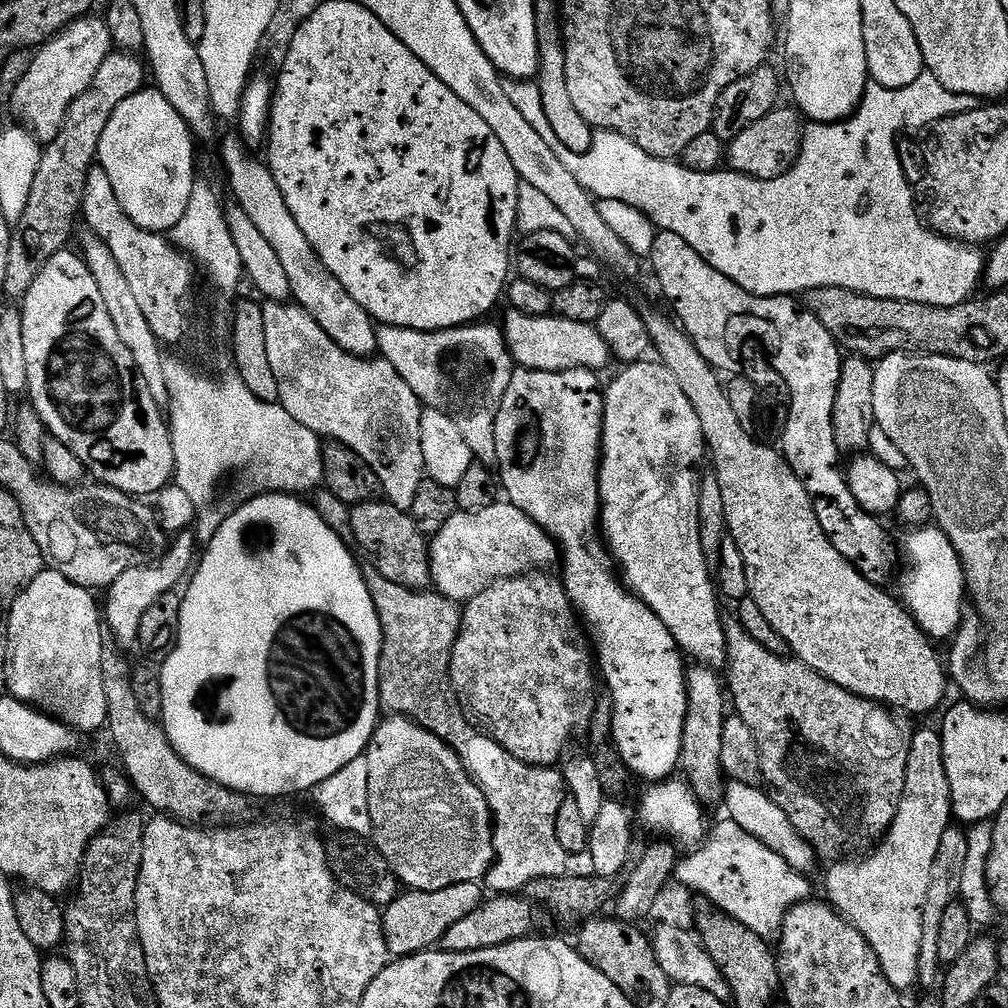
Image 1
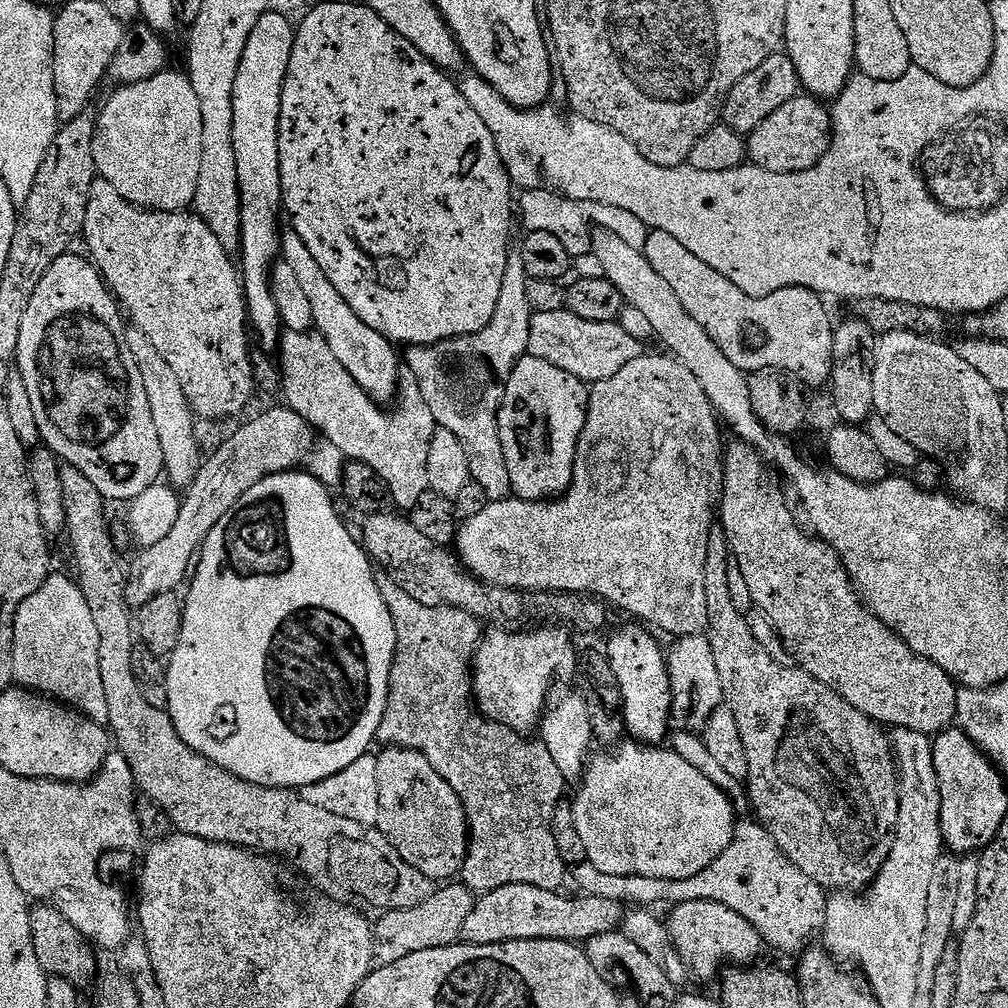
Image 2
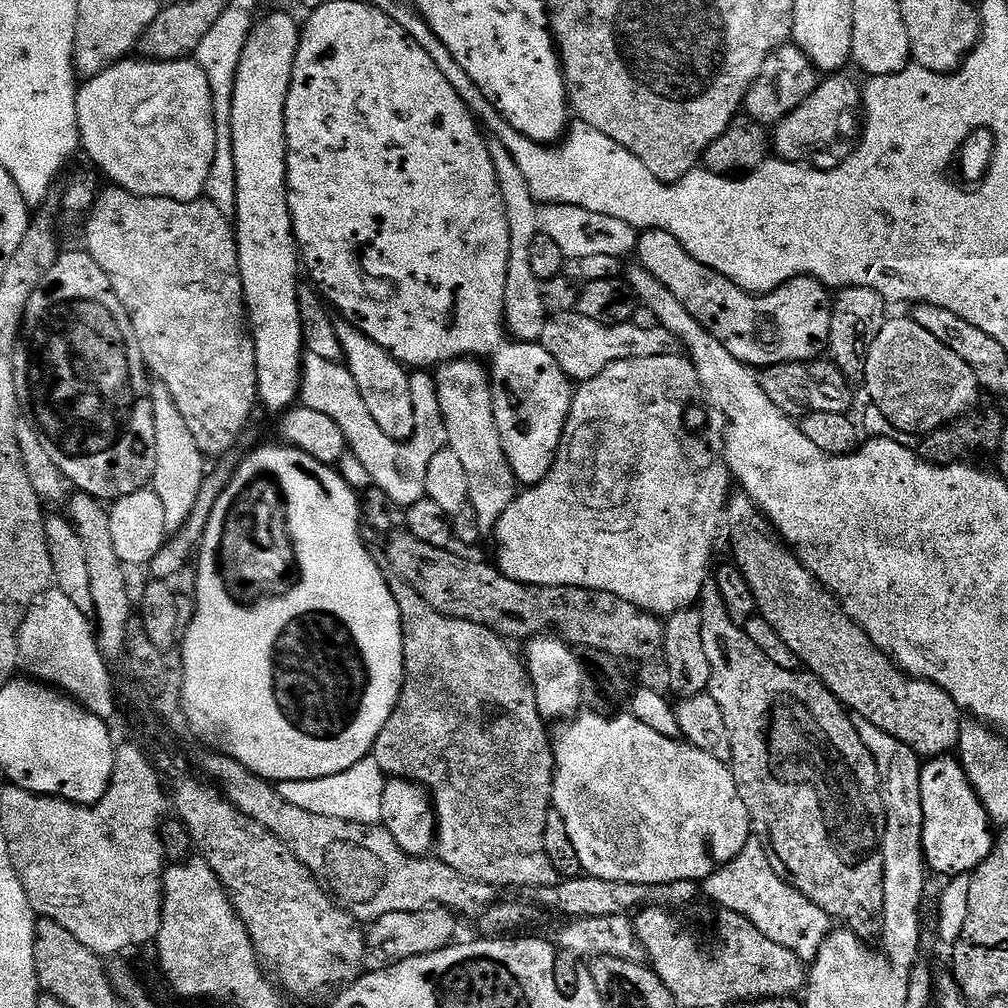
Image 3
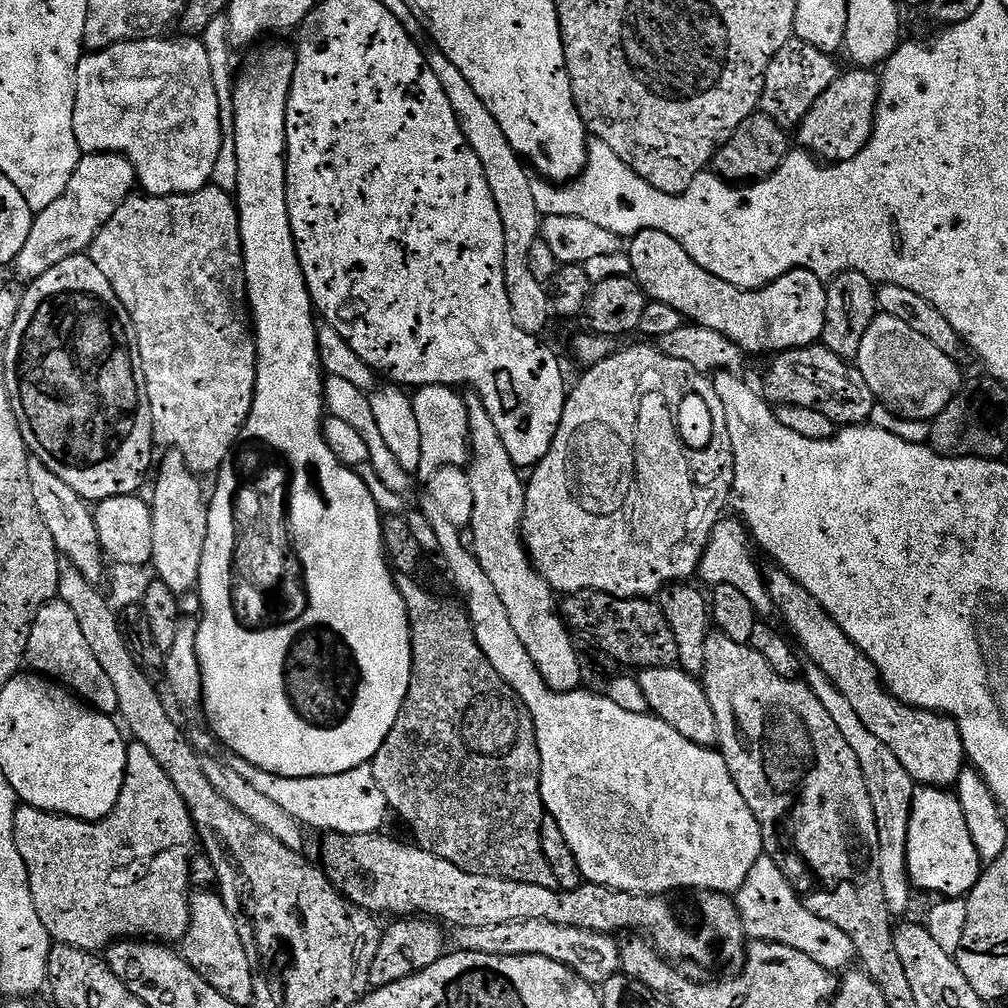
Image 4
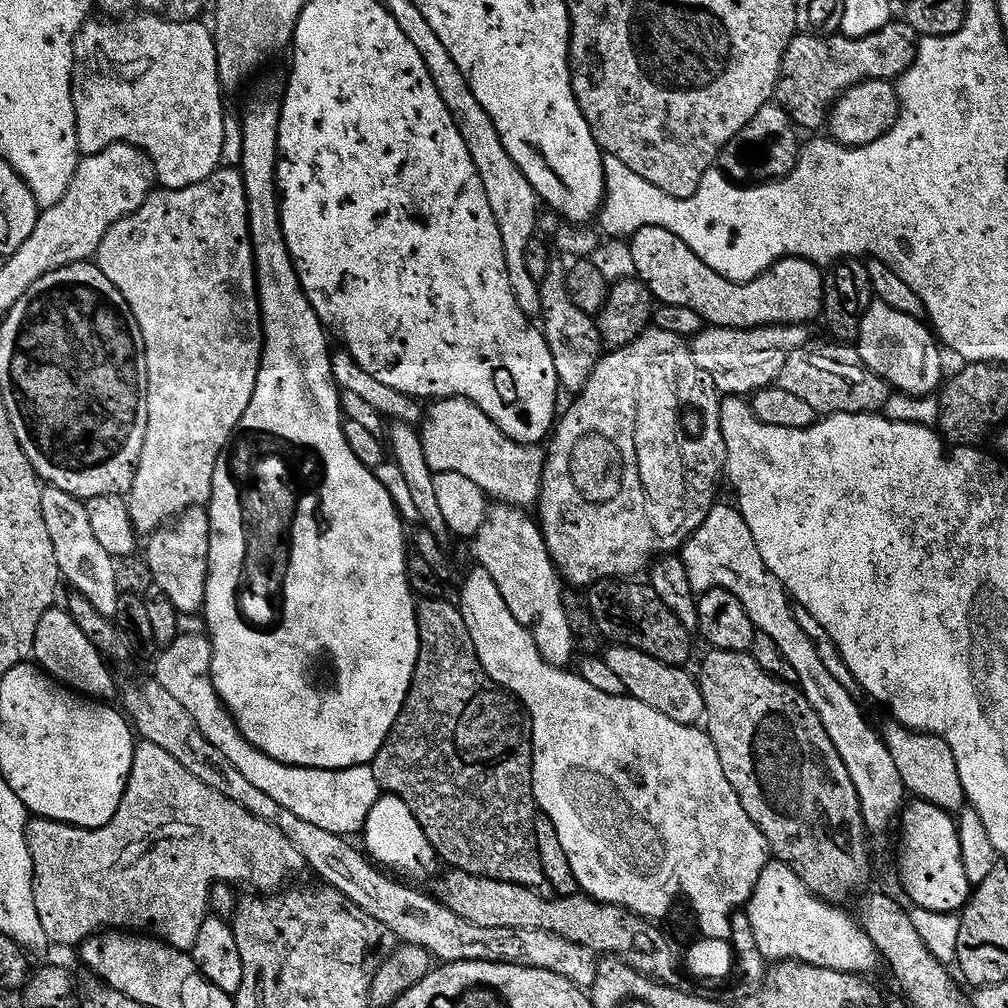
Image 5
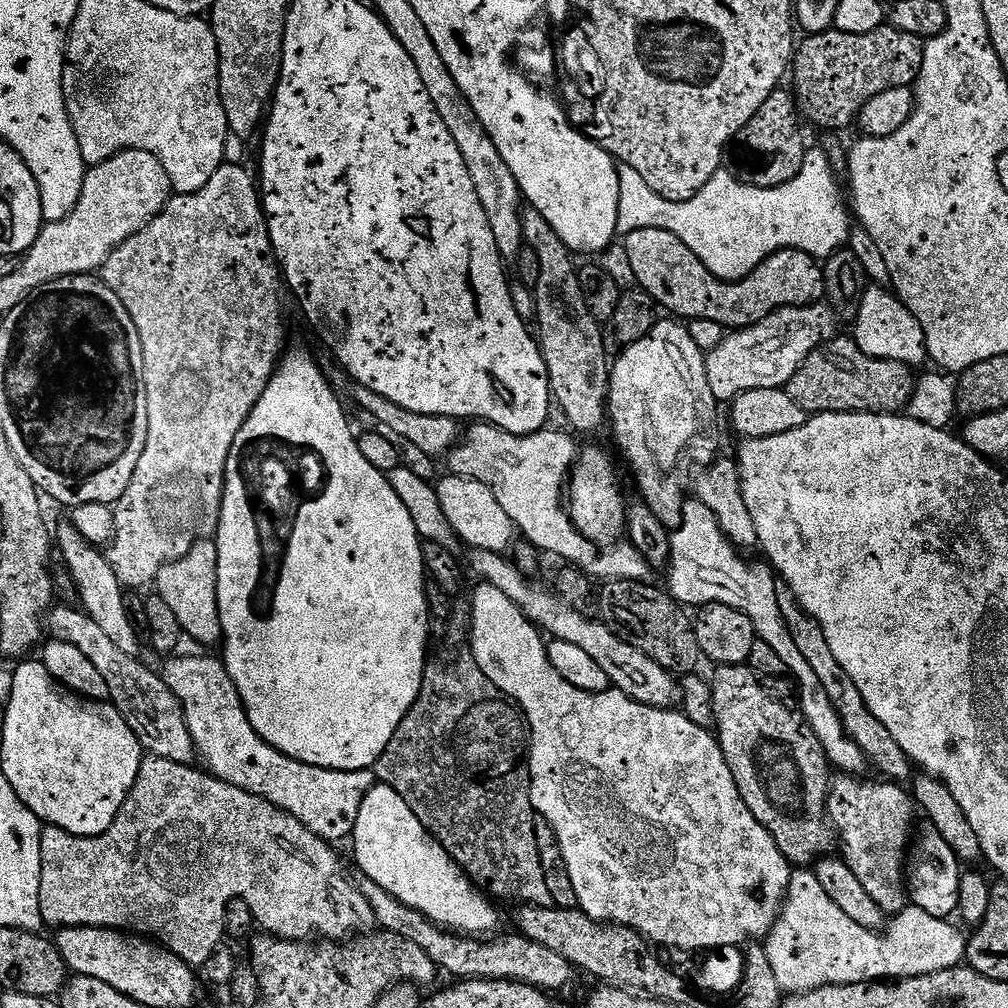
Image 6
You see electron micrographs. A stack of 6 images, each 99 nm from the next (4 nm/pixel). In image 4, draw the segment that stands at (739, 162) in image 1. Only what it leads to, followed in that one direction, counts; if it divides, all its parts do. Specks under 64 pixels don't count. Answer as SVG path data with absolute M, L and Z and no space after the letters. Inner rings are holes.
M853 67L851 71L841 71L840 77L830 82L830 90L826 90L826 94L822 94L822 98L818 98L814 106L810 106L810 114L806 114L806 118L802 118L798 126L799 147L811 152L813 156L824 162L839 162L854 158L867 146L868 139L871 138L874 130L876 107L880 101L880 76L866 68Z

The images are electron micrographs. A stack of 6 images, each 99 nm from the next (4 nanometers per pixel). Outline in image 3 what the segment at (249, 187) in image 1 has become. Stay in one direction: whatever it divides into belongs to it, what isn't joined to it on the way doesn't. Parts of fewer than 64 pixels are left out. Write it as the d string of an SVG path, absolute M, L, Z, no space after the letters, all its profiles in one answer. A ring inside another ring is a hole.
M340 322L336 330L344 351L343 363L354 382L358 382L358 394L362 394L362 402L366 402L366 410L370 410L374 422L378 422L382 434L401 442L411 440L417 430L418 419L416 400L412 397L412 380L408 377L409 369L398 363L385 348L378 346L378 342L366 338L366 334L362 334L362 330L354 325Z

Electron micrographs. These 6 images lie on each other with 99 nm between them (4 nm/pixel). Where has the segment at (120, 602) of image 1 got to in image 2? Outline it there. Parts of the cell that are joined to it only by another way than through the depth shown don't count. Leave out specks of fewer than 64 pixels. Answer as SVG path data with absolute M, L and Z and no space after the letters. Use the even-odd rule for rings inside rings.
M287 406L279 407L272 408L269 412L254 417L249 424L242 425L209 460L207 457L201 463L200 473L183 493L182 503L178 510L178 522L175 523L170 534L167 534L162 542L157 542L149 548L137 551L136 561L130 564L127 569L126 602L129 608L138 610L142 606L146 606L146 602L150 602L150 598L158 598L158 594L176 592L179 589L179 584L184 579L184 583L189 579L190 569L193 567L200 549L203 548L210 530L214 530L214 526L218 526L218 522L222 522L222 517L225 514L230 514L234 502L238 502L238 498L242 498L242 494L246 490L250 490L250 486L262 482L266 477L273 476L276 472L299 469L303 465L300 463L303 460L305 463L316 451L318 436L313 428L294 409Z

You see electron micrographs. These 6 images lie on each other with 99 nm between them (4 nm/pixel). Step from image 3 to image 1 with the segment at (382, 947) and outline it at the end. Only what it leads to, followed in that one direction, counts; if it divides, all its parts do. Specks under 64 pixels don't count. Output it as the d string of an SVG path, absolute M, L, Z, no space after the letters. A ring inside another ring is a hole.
M474 880L458 882L454 886L446 886L444 890L408 890L397 896L396 901L387 905L382 912L389 957L412 956L415 952L427 952L433 946L439 945L446 930L450 930L454 922L462 922L462 918L474 911L485 896L485 889Z

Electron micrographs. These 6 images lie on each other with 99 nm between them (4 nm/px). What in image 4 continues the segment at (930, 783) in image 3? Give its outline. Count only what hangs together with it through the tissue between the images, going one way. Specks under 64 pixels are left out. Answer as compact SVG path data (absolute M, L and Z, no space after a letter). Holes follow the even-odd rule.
M931 786L913 787L906 856L909 881L919 891L921 888L924 892L933 892L936 898L964 898L972 891L980 877L982 861L974 846L974 838L970 838L970 826L966 826L966 814L962 814L960 799L955 791Z

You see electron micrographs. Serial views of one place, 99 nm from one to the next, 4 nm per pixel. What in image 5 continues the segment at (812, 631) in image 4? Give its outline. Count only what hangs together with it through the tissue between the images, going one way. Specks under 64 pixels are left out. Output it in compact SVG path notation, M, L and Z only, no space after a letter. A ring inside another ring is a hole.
M888 722L882 728L882 735L885 746L890 750L890 758L894 758L894 766L898 766L898 774L902 774L905 793L946 812L959 814L965 811L966 797L962 778L958 774L958 762L954 762L954 754L943 736L914 732L895 722Z

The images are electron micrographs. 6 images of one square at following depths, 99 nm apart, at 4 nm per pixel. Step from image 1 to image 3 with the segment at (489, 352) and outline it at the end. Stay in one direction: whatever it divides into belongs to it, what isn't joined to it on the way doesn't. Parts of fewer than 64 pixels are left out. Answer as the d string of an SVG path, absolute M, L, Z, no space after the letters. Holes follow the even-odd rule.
M498 142L489 143L488 149L490 158L494 162L502 202L506 206L506 218L510 222L510 262L506 274L504 323L511 339L536 342L539 341L542 330L550 318L546 310L546 302L542 302L542 282L530 266L530 245L538 235L538 223L535 218L538 205L536 199L530 194L530 186L526 186L526 178L523 177L522 170L518 170L518 162L510 158L510 150L506 150L506 146ZM479 359L447 360L435 369L436 404L440 407L439 419L448 431L447 447L458 454L466 469L466 482L470 482L468 502L476 512L484 530L495 529L502 514L516 501L518 481L504 453L504 443L498 434L492 401L492 377Z

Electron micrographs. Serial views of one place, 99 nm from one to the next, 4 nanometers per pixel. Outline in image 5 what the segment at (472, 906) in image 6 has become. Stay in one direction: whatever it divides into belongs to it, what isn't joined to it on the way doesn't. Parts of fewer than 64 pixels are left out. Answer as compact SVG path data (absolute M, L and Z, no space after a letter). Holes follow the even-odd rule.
M381 795L380 801L364 823L362 839L367 855L389 873L399 874L401 877L424 876L427 872L434 871L436 864L438 865L436 850L430 838L426 838L426 830L422 830L418 818L414 818L414 810L410 810L410 806L406 806L406 802L402 802L402 798L397 796Z

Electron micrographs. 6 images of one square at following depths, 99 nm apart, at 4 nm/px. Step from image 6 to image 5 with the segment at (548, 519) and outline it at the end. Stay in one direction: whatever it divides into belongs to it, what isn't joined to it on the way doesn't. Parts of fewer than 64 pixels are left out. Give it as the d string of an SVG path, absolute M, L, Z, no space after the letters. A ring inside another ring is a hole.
M455 396L450 400L435 401L427 409L422 424L426 462L432 472L457 472L462 478L470 478L474 486L484 491L485 496L501 504L511 504L514 508L532 510L540 503L540 491L544 485L544 465L546 452L535 444L520 444L511 440L474 402Z

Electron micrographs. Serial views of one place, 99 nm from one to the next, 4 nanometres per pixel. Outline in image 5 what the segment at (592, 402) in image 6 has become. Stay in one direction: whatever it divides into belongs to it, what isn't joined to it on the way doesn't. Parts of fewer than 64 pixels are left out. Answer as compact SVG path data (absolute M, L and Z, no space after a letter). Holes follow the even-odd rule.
M553 263L546 278L539 284L542 310L540 316L542 331L550 346L550 354L554 358L554 370L558 370L560 387L565 393L579 394L594 374L602 355L602 341L597 321L587 316L578 306L574 306L574 298L570 298L568 289L568 273L565 265Z

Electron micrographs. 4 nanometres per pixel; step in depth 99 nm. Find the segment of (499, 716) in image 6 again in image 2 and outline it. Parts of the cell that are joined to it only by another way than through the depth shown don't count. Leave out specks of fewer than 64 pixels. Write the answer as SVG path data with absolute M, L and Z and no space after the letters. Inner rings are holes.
M389 583L381 587L384 601L387 603L390 618L396 631L396 653L392 659L388 672L388 705L384 708L384 717L380 720L380 729L375 729L374 736L381 745L394 748L409 748L415 752L421 752L450 782L452 789L458 794L458 798L464 807L464 817L468 820L468 856L464 859L464 866L460 869L458 876L465 888L476 894L493 892L502 886L511 884L525 884L526 886L538 886L542 890L551 892L563 889L566 884L566 861L558 854L558 846L554 846L554 834L552 833L552 815L554 810L565 799L564 787L566 781L558 766L554 766L554 758L550 758L550 750L546 750L543 742L527 744L523 735L511 732L506 726L493 724L479 711L474 710L474 697L472 694L472 657L476 655L476 645L482 639L481 625L470 614L466 614L457 608L435 608L434 606L422 606L422 602L414 602L406 590L402 590L397 584Z

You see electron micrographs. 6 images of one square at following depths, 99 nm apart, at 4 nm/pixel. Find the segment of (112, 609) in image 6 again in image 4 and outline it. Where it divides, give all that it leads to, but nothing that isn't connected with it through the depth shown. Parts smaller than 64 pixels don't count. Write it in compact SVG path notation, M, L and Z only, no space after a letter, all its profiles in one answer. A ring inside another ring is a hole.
M36 457L28 459L30 486L33 487L34 502L37 503L38 512L42 516L47 530L54 538L55 546L67 558L69 563L81 571L82 576L92 584L99 585L101 579L105 579L106 566L105 555L102 550L97 525L94 520L93 511L89 508L87 501L74 493L66 482L45 466Z

